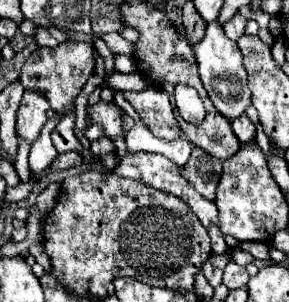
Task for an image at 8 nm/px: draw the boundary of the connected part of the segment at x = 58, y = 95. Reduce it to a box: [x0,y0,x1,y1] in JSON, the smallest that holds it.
[20,41,94,111]

